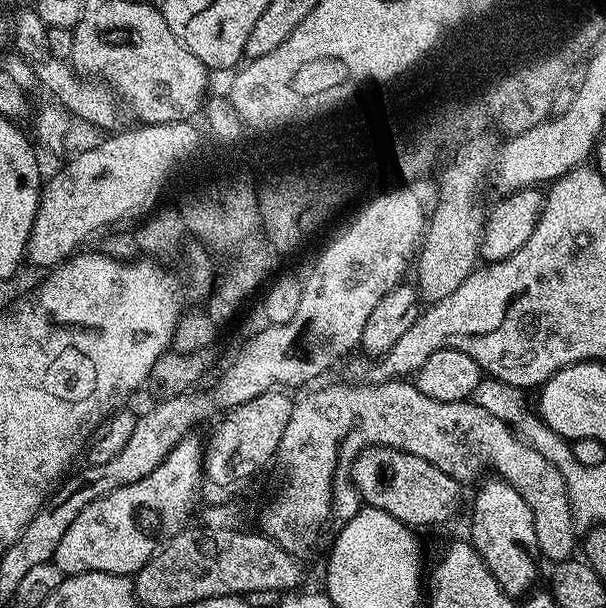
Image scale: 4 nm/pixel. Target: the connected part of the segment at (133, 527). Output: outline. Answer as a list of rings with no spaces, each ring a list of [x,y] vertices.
[[[194,436],[181,438],[170,455],[153,472],[144,476],[144,480],[128,484],[124,488],[116,488],[116,492],[108,492],[108,496],[100,496],[100,500],[92,500],[92,504],[88,504],[88,508],[84,508],[84,512],[80,512],[80,516],[76,516],[72,524],[68,524],[60,539],[52,559],[55,571],[62,576],[88,572],[127,576],[138,573],[166,542],[172,540],[187,525],[186,517],[193,512],[194,501],[199,501],[200,498],[203,453],[203,443],[198,443]]]

